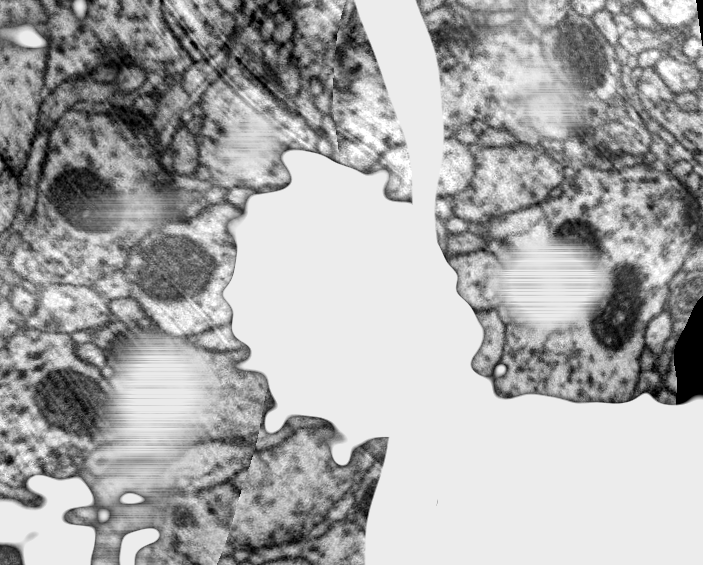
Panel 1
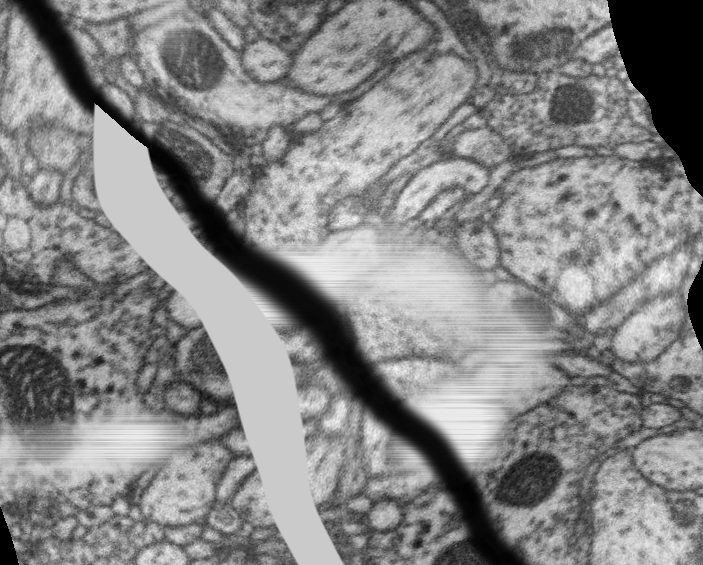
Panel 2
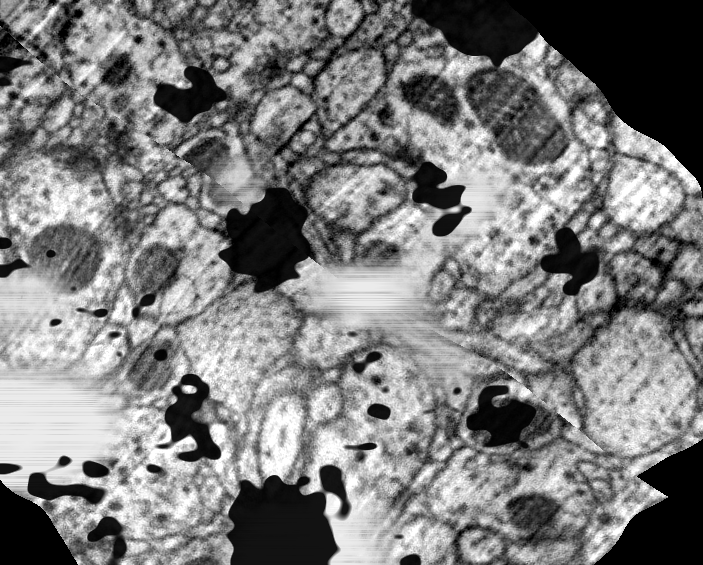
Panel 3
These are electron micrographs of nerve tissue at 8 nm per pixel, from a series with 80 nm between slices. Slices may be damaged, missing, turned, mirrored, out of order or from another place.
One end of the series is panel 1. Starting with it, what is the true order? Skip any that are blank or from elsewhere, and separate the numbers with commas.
1, 3, 2

